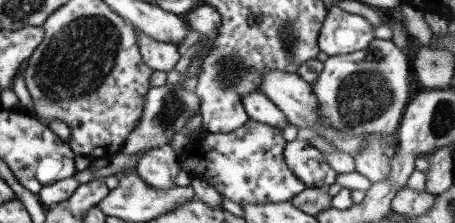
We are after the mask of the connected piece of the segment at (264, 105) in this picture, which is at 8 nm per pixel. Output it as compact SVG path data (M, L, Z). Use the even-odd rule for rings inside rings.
M259 91L244 94L242 96L242 103L251 120L256 120L279 129L284 124L289 124L285 114L278 109L278 106Z

